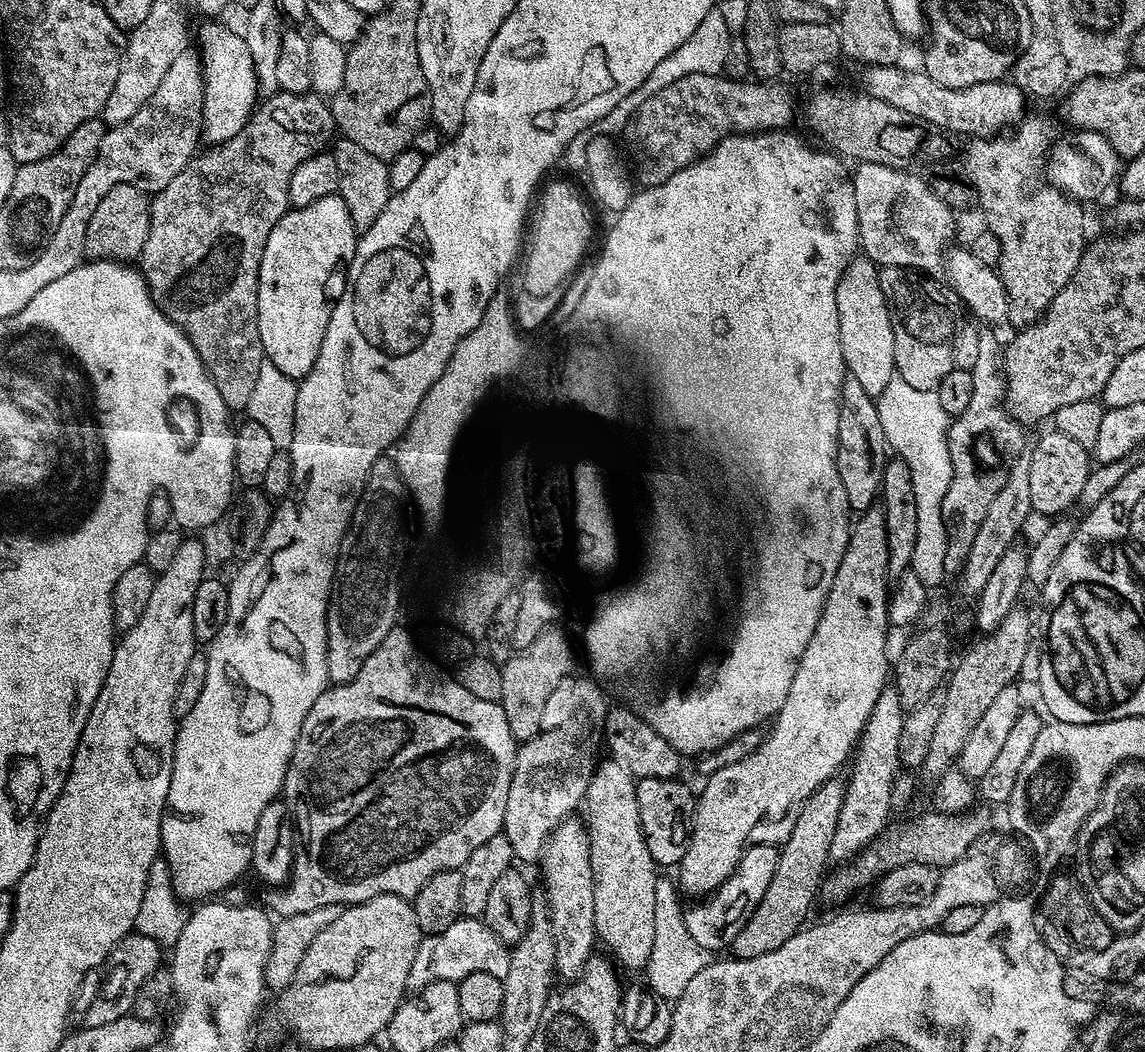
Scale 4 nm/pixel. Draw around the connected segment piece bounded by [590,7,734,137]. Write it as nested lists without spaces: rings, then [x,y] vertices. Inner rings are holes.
[[[719,7],[712,8],[710,14],[706,14],[706,18],[702,18],[702,26],[698,26],[698,30],[694,30],[694,34],[690,34],[690,38],[686,42],[682,42],[682,46],[678,46],[678,50],[674,50],[674,54],[670,54],[670,58],[658,62],[658,66],[654,66],[654,71],[650,73],[650,78],[646,78],[646,82],[642,82],[642,86],[638,86],[638,90],[634,90],[634,94],[622,98],[622,102],[618,102],[618,106],[614,106],[614,110],[610,110],[610,114],[606,114],[606,118],[602,118],[597,124],[592,125],[591,135],[615,137],[617,134],[623,133],[628,120],[638,110],[638,106],[642,106],[642,102],[646,102],[646,98],[654,98],[654,94],[658,94],[658,90],[666,90],[666,86],[670,86],[670,82],[678,82],[678,78],[686,78],[690,74],[721,75],[726,66],[726,54],[729,53],[734,32],[728,29],[728,20],[720,11]]]

